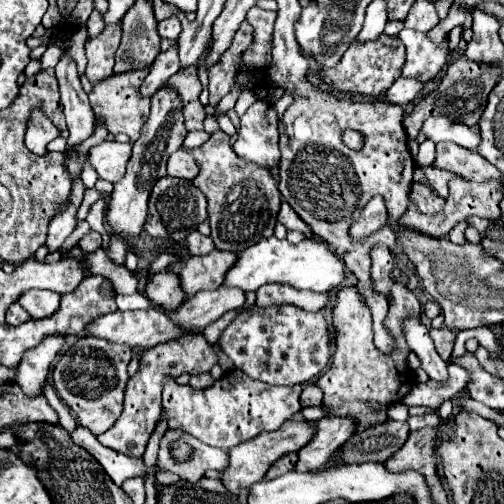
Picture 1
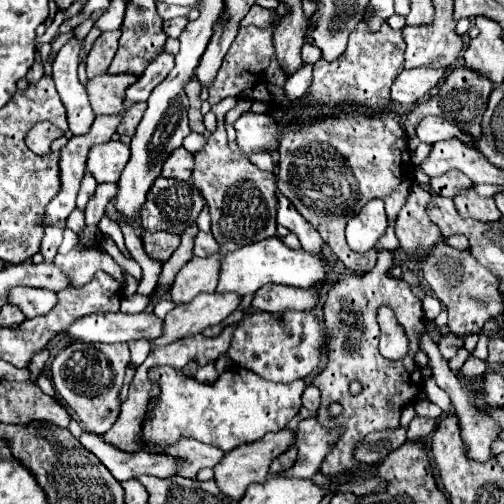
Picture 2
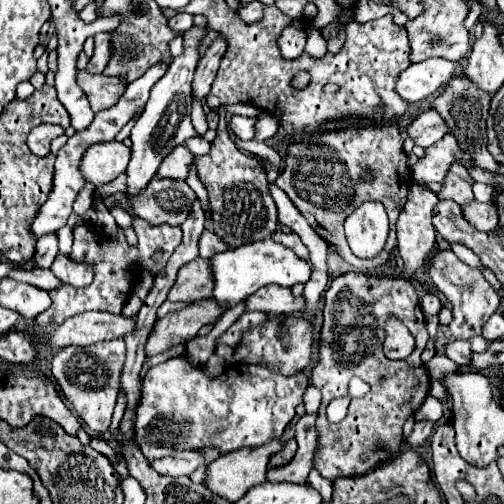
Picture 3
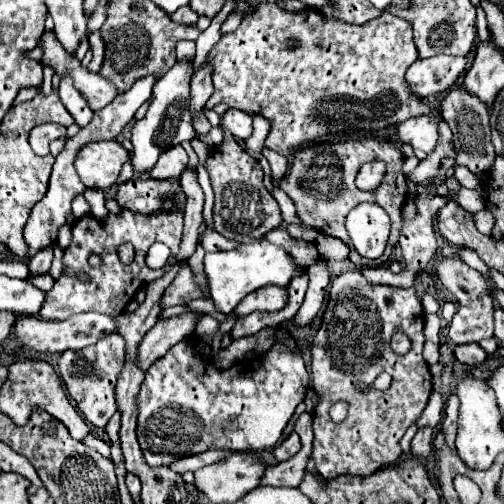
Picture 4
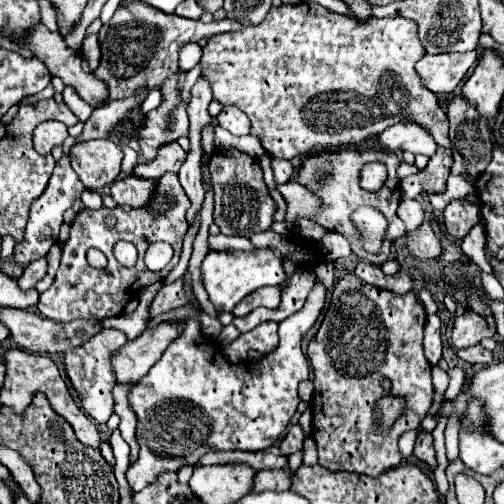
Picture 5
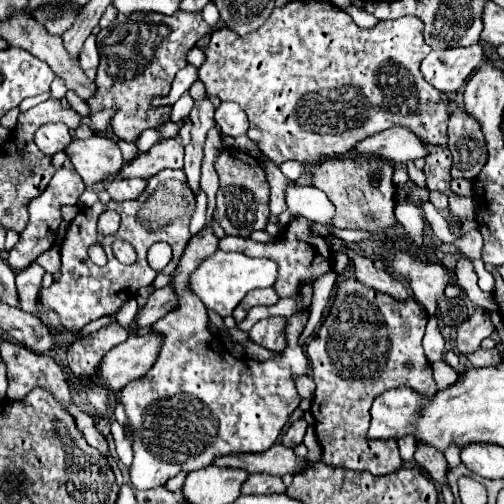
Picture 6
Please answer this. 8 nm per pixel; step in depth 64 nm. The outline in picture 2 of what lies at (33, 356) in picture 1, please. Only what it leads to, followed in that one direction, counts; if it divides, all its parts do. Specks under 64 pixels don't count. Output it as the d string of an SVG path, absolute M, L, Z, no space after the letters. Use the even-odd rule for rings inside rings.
M44 348L42 352L36 352L36 356L32 358L32 362L28 364L28 372L30 372L30 382L36 382L38 376L42 374L46 362L48 362L48 356L50 356L50 350Z

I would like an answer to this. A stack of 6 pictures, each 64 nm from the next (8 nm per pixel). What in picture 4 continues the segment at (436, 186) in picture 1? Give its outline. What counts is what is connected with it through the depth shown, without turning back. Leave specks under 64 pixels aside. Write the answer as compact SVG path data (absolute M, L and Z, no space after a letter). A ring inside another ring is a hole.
M460 186L458 192L448 192L446 196L456 200L466 212L478 212L478 210L482 210L486 206L484 200L480 200L480 196L476 194L476 190L468 190L464 186Z

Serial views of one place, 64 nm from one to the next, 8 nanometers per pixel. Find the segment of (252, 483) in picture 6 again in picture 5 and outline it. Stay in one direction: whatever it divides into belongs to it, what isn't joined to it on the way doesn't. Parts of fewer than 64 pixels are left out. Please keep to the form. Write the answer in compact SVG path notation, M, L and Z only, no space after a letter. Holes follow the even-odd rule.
M290 466L258 472L256 480L254 480L254 492L266 492L268 488L274 492L284 492L290 488L292 476L294 476L294 472L290 470Z

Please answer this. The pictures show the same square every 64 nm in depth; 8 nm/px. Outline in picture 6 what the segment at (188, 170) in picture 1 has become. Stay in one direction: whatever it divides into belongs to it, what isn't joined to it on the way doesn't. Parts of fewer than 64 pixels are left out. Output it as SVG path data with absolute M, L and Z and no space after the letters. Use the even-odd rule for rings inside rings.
M172 138L172 140L160 140L156 142L148 152L138 154L132 162L124 164L118 172L124 178L152 178L164 168L182 168L184 160L184 146Z

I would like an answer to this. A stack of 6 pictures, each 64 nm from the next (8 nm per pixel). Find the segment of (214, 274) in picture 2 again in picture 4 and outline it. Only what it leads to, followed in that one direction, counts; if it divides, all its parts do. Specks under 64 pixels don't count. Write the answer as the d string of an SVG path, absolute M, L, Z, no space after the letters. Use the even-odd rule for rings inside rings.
M182 266L176 280L168 286L168 290L162 296L162 308L176 306L176 304L188 304L190 300L202 298L204 290L194 282L194 272L190 266Z

